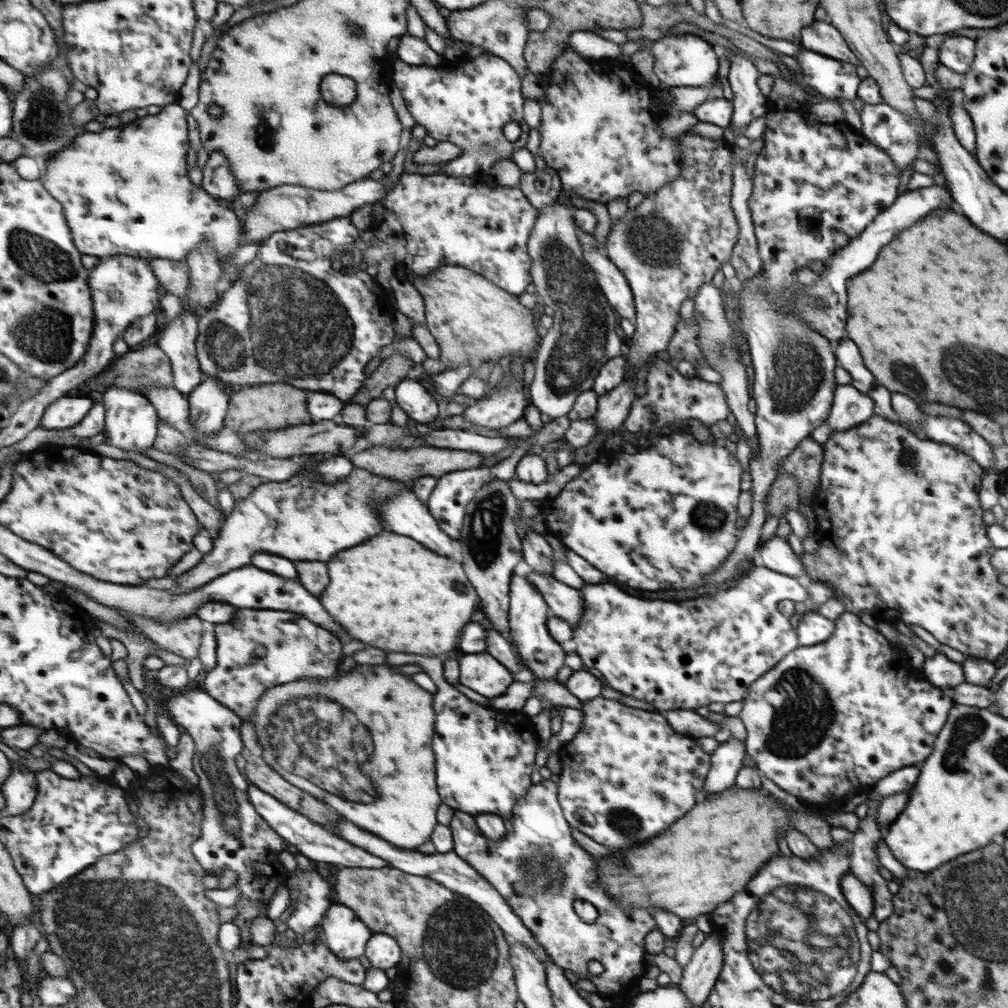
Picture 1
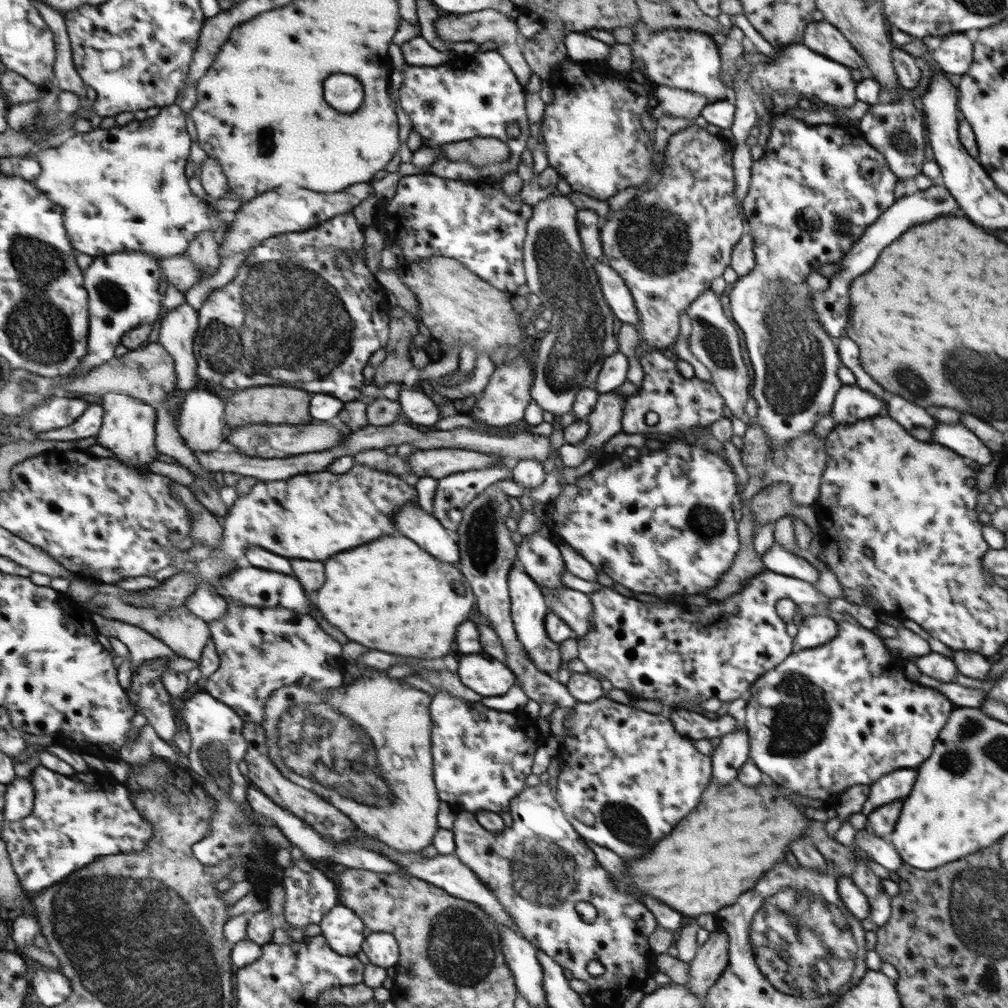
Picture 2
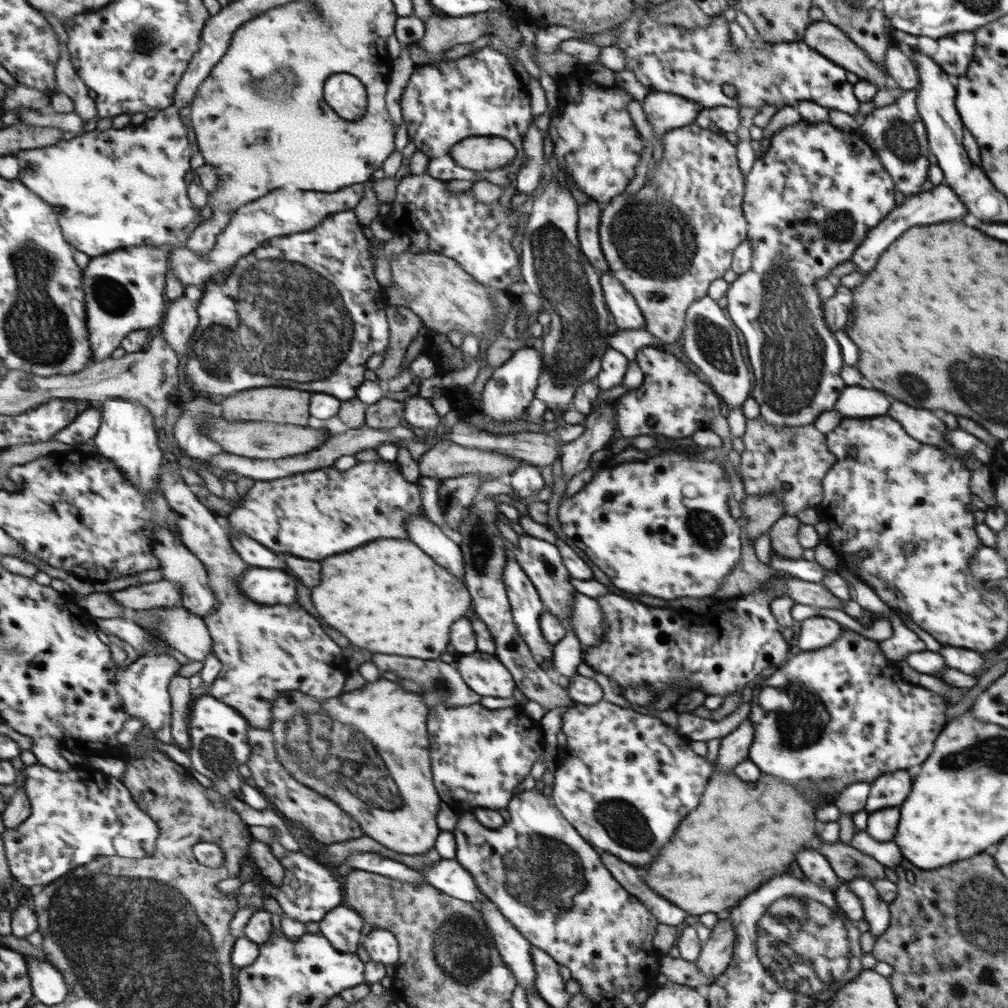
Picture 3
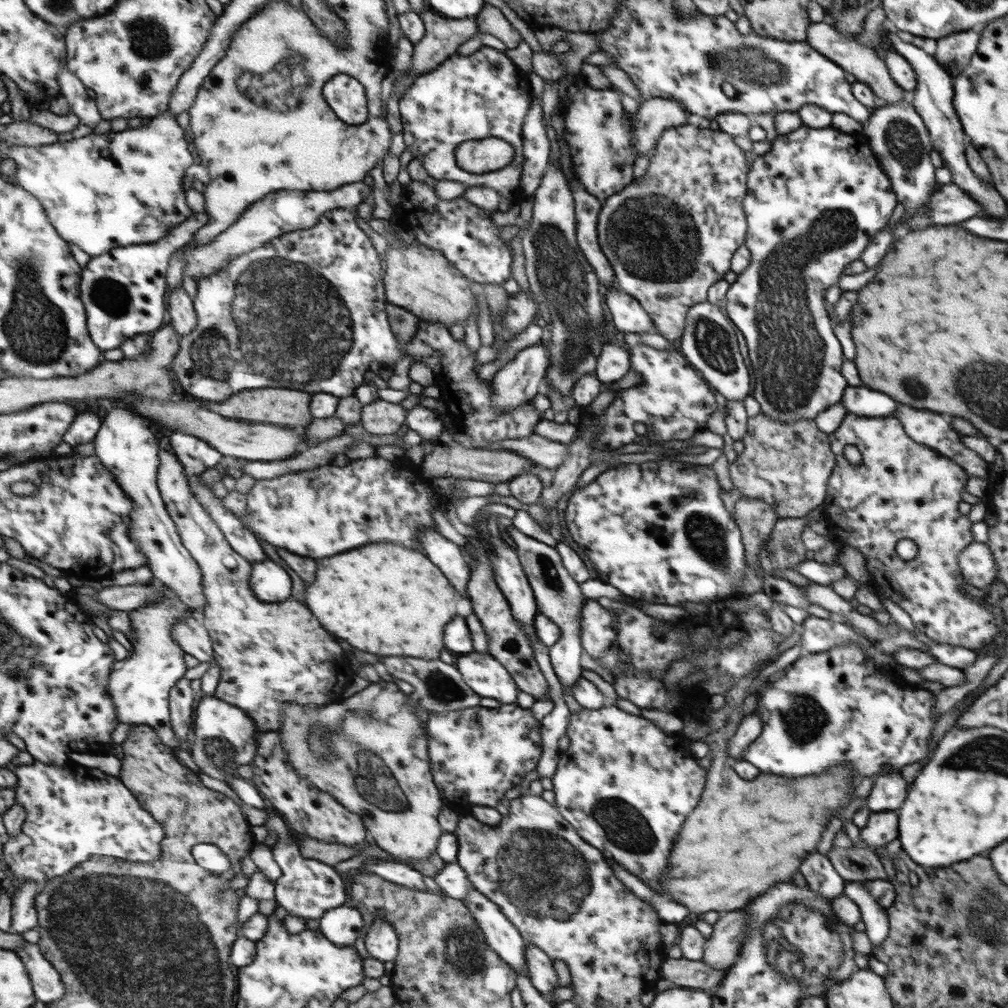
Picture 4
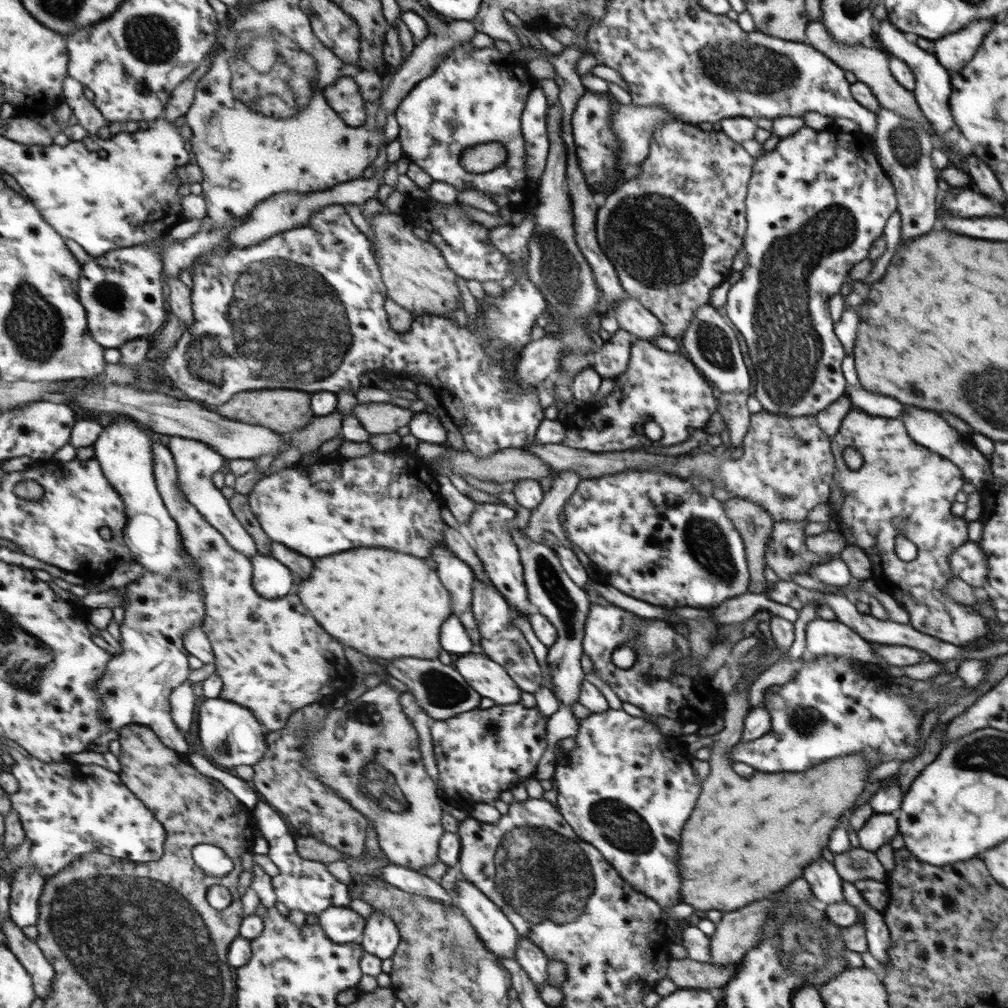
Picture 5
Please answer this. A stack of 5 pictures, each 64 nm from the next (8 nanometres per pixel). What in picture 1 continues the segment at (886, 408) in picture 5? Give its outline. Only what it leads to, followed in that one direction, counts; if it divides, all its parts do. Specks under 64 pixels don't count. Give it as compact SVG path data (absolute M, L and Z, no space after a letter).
M853 385L839 386L838 393L832 412L825 420L831 431L847 430L873 415L873 403L867 396L861 396Z

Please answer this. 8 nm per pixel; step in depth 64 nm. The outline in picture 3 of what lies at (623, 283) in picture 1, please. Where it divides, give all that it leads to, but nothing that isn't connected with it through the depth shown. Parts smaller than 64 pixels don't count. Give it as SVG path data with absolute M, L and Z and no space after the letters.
M609 270L601 271L601 288L604 288L605 304L612 312L617 328L644 328L646 318L642 315L635 299L622 287L622 284Z

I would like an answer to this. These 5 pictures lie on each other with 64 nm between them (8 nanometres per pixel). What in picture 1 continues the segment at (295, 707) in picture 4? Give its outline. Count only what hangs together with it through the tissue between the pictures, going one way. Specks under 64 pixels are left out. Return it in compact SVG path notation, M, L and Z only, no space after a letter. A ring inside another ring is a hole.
M357 666L351 674L341 674L339 680L327 680L327 684L307 678L281 684L270 688L259 699L256 714L249 721L257 727L265 760L285 780L326 802L359 829L379 836L389 845L408 850L425 844L429 834L435 831L439 823L436 812L441 802L434 779L430 743L434 731L431 694L413 684L407 676L393 672L389 666ZM341 712L343 720L337 726L313 724L317 719L330 722ZM355 718L369 728L373 744L365 738L365 728ZM321 732L327 732L330 742L321 742ZM329 744L333 758L321 758L321 748L327 748L329 752ZM373 746L375 772L369 774L373 774L379 790L377 798L369 779L358 770L359 763L371 756Z

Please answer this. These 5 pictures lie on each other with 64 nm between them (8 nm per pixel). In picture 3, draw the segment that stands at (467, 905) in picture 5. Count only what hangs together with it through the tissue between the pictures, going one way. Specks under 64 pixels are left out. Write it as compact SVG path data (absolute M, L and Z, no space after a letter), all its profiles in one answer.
M475 901L472 906L479 909L483 915L484 923L487 924L492 940L495 941L497 953L511 969L512 975L517 977L517 984L525 992L536 992L536 964L531 954L532 945L491 901Z

